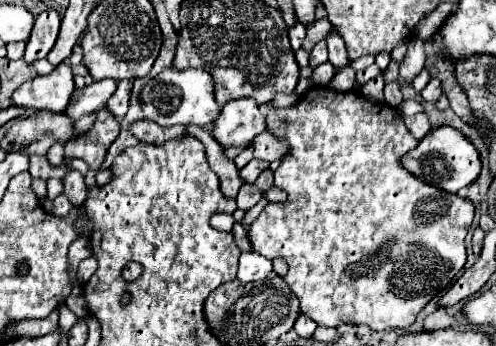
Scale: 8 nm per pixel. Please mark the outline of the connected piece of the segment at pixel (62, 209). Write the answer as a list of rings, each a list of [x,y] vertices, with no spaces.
[[[61,193],[59,197],[55,197],[55,201],[53,201],[53,213],[49,213],[49,215],[57,217],[57,219],[67,219],[71,209],[73,209],[71,201],[69,201],[69,199],[67,199],[67,197]]]

